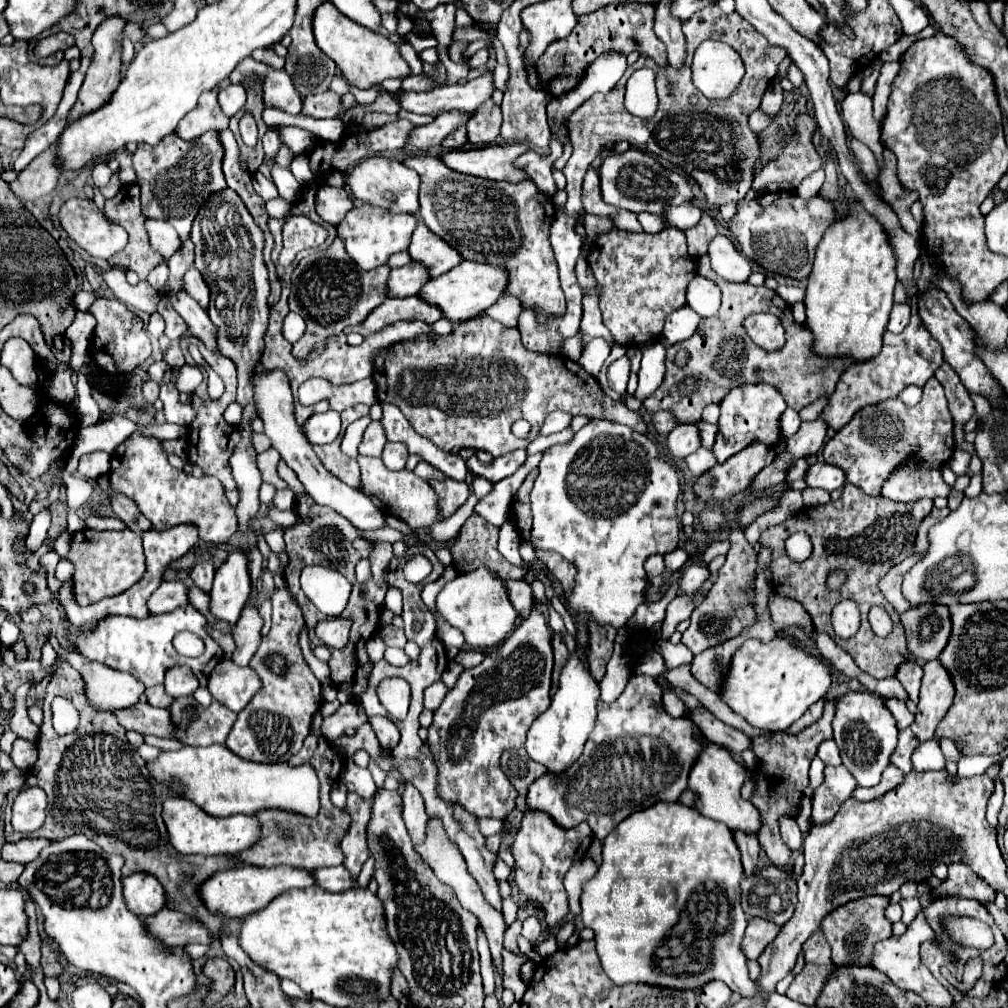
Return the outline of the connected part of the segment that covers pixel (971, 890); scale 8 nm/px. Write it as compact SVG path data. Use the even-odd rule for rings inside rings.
M950 863L948 879L934 889L934 897L966 897L976 901L994 901L994 889L970 871L966 863Z

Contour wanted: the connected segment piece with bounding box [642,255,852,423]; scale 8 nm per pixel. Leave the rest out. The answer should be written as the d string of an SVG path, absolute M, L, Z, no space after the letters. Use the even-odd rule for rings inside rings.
M702 255L698 259L698 273L716 281L722 289L722 307L716 317L702 319L698 329L694 331L692 337L686 341L672 345L666 351L666 375L662 385L644 399L644 409L654 415L658 411L670 411L678 423L688 423L688 421L698 421L702 415L702 409L708 403L720 403L730 389L746 385L746 383L774 383L780 393L784 395L788 407L800 411L804 405L810 401L826 395L830 397L840 373L852 363L848 357L834 357L834 359L824 359L814 355L812 351L812 331L804 325L798 325L792 317L792 307L776 295L768 287L754 287L750 283L730 283L722 277L718 277L712 267L710 267L710 257ZM752 313L772 313L782 319L782 325L786 329L786 345L784 349L776 353L762 351L744 331L742 319ZM678 349L686 349L690 353L690 361L684 367L674 365L674 355Z

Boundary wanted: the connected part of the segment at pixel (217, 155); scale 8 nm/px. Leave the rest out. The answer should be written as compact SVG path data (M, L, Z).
M208 131L198 139L182 141L174 133L162 139L162 143L156 143L150 147L148 143L138 145L136 153L132 155L134 171L136 171L136 183L140 185L140 203L142 213L148 219L162 219L170 223L180 239L182 249L170 257L170 279L160 291L164 293L178 293L182 289L182 275L188 271L188 267L194 263L194 243L190 241L190 227L198 213L198 207L216 191L226 187L224 173L222 173L222 145L218 141L216 131Z

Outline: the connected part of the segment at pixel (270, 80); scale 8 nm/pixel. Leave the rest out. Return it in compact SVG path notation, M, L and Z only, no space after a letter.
M246 57L238 65L238 69L232 71L232 75L228 79L230 79L230 83L238 83L250 71L264 77L264 103L268 107L278 107L278 109L282 109L290 115L300 115L302 97L298 95L294 83L292 83L292 79L288 77L286 71L274 71L268 65L258 63L252 57Z

